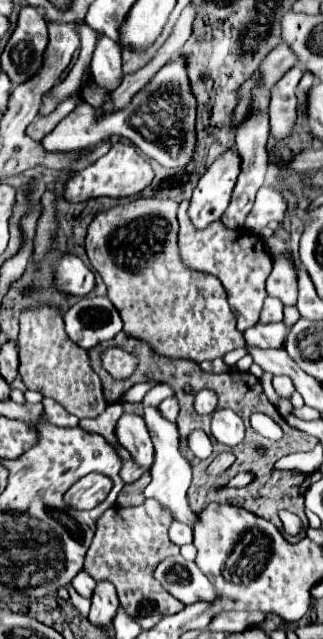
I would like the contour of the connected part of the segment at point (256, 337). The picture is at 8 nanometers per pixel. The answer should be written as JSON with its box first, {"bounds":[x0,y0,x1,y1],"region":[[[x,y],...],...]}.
{"bounds":[244,322,288,348],"region":[[[276,322],[276,324],[256,324],[244,332],[244,338],[250,346],[282,348],[286,334],[288,328],[284,326],[284,322]]]}

